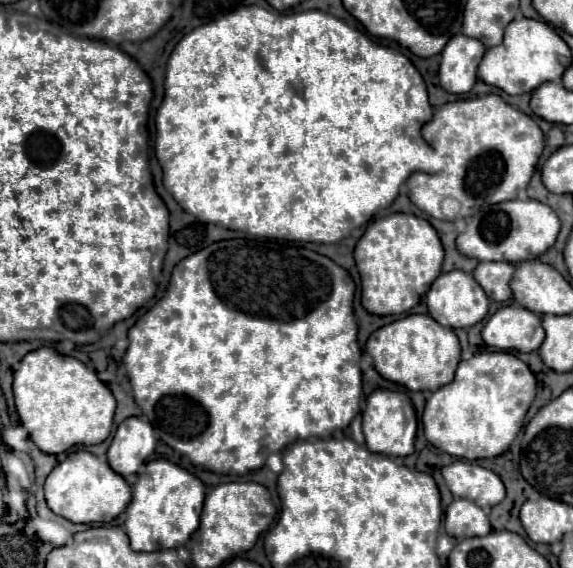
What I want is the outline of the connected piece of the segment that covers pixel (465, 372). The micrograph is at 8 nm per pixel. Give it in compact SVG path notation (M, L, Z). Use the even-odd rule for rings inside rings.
M504 351L478 353L468 361L460 361L454 381L434 391L432 397L426 401L426 409L422 415L424 435L436 449L454 457L462 457L468 461L482 457L498 457L510 447L516 433L520 431L534 395L536 395L536 377L532 375L532 371L524 361Z

